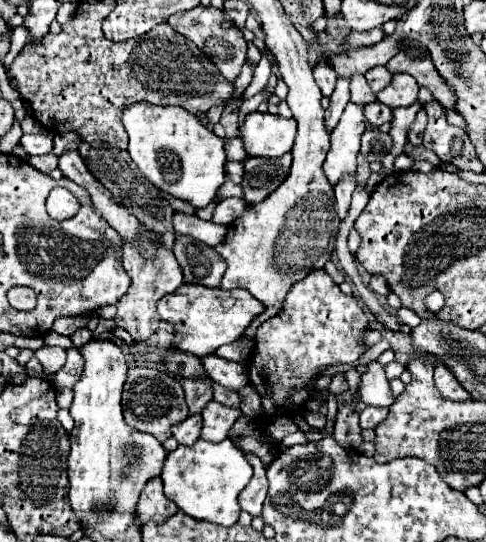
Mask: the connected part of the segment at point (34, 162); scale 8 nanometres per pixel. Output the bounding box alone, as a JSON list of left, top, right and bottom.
[28,154,58,174]

